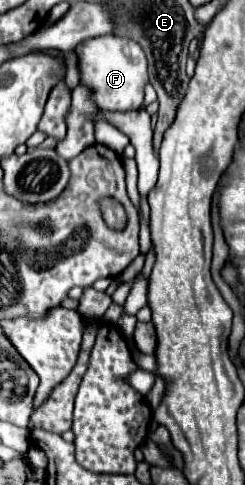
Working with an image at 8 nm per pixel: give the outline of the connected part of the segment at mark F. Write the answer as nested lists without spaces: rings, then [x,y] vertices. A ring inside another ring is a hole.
[[[94,37],[84,41],[74,51],[80,59],[80,81],[86,81],[94,89],[94,101],[98,101],[102,111],[128,111],[140,109],[144,101],[144,85],[148,83],[146,55],[138,43],[130,43],[126,37]],[[132,47],[132,55],[130,55]]]

